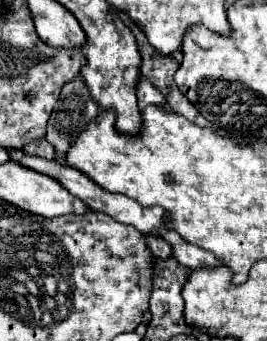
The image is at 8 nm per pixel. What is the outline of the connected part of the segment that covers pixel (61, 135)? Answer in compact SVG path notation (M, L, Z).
M80 77L66 83L50 115L46 133L46 141L54 145L60 161L66 159L66 153L80 131L84 131L88 123L98 117L98 111L100 107L94 103L94 99L90 99L88 87Z

